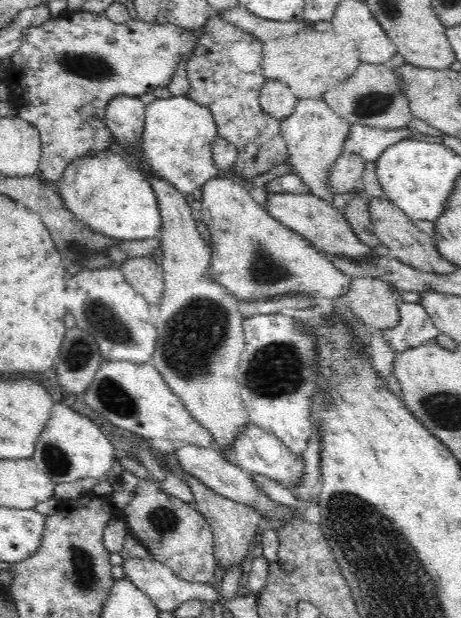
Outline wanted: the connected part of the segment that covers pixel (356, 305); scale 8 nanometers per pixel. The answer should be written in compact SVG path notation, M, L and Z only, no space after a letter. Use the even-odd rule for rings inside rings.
M357 277L345 294L351 312L369 329L394 329L400 321L399 297L388 282L375 277Z

